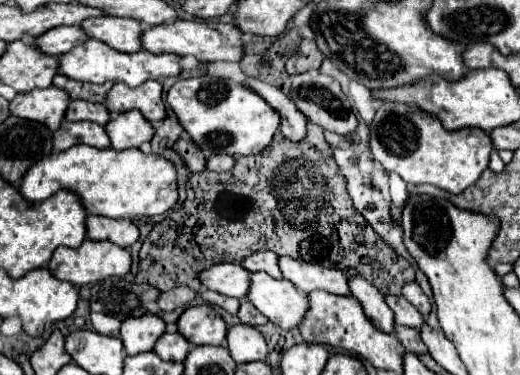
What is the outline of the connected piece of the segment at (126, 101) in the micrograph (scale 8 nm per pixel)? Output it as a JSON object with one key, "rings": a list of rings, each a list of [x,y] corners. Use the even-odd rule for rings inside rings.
{"rings":[[[147,80],[137,88],[127,88],[127,84],[115,84],[105,98],[105,106],[111,114],[119,114],[135,108],[149,122],[159,122],[165,118],[161,92],[163,88],[157,80]]]}

